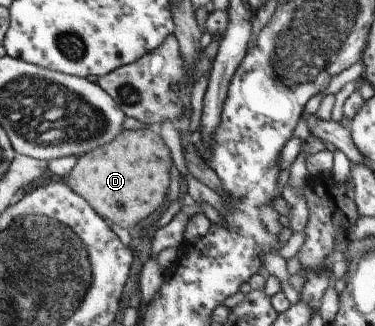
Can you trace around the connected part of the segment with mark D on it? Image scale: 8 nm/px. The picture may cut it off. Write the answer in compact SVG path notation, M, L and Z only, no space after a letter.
M156 128L121 131L110 143L77 157L63 182L106 222L128 230L159 208L168 191L170 153Z

